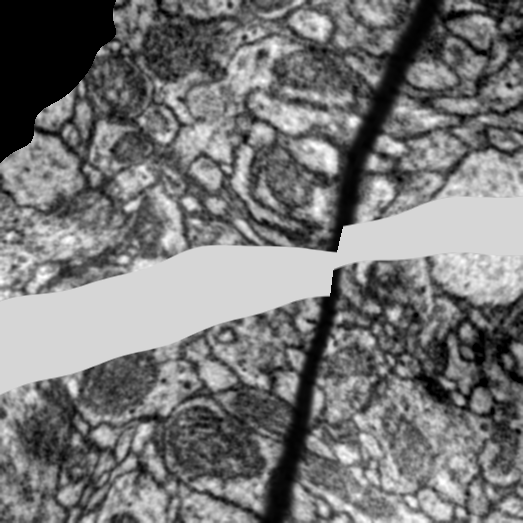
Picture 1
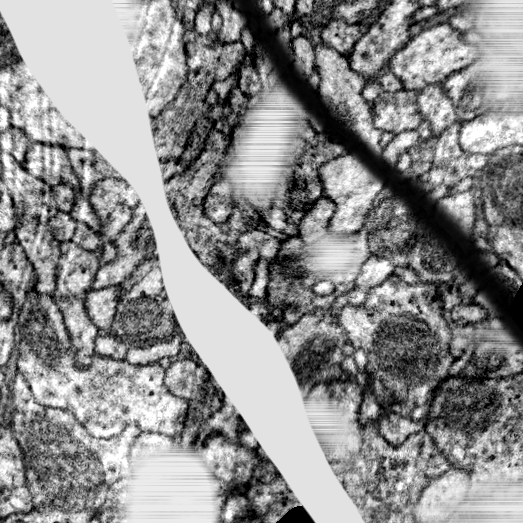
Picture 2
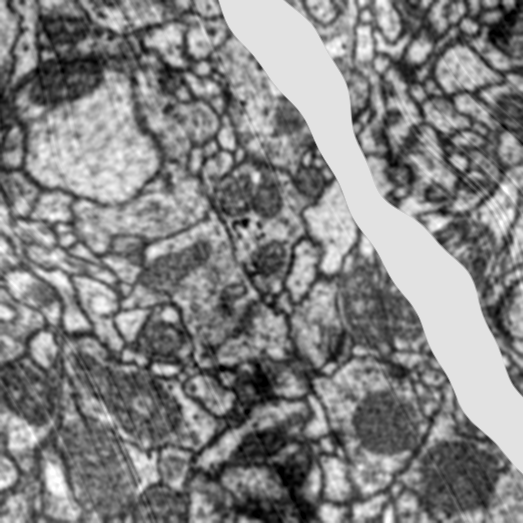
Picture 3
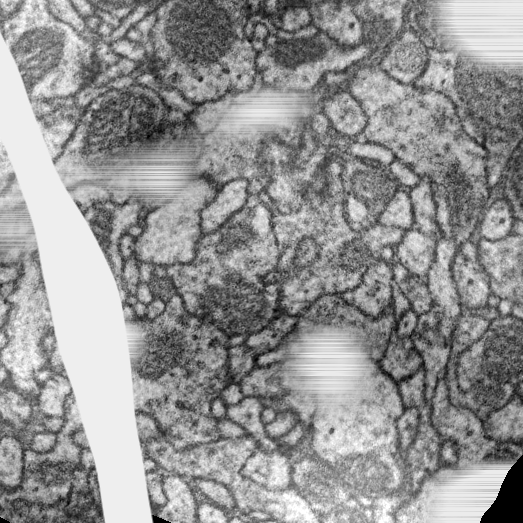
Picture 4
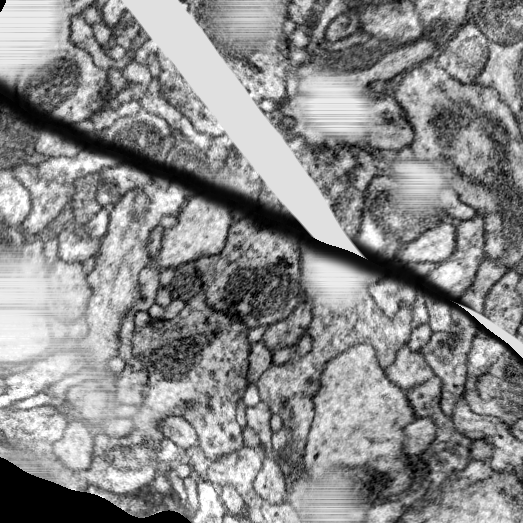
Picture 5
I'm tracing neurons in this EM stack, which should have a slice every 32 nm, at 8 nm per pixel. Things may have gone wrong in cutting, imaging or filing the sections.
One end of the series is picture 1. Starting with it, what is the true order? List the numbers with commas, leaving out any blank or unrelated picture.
1, 2, 4, 5, 3

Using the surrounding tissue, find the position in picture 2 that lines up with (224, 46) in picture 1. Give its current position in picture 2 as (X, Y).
(41, 419)

